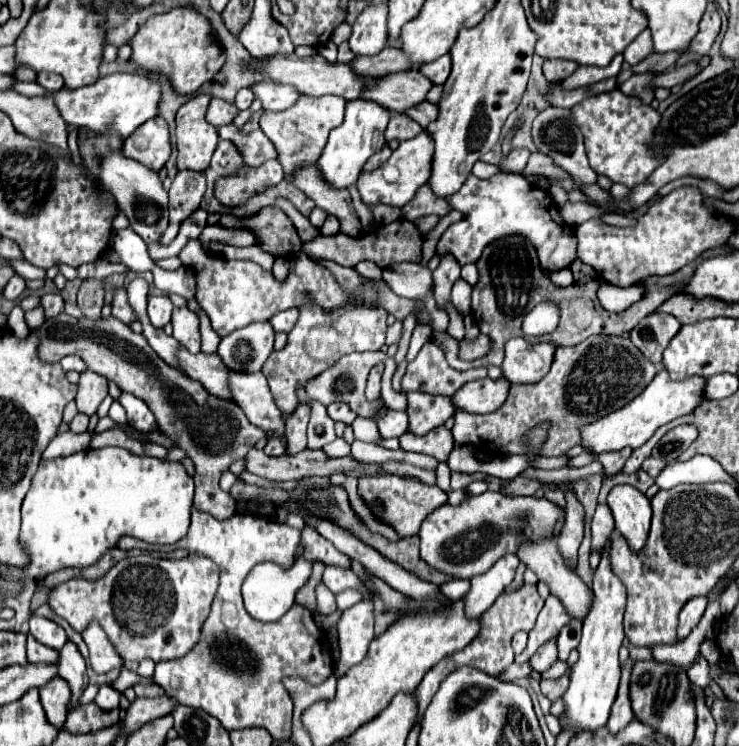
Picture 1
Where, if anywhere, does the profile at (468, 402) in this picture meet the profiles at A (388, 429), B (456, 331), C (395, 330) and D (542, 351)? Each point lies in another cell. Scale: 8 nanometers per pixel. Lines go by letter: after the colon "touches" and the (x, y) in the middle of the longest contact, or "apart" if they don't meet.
A: apart
B: apart
C: apart
D: touches (506, 379)

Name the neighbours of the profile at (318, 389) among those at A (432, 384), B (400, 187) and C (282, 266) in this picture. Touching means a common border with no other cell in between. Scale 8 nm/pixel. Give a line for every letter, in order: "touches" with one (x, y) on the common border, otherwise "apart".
A: apart
B: apart
C: apart

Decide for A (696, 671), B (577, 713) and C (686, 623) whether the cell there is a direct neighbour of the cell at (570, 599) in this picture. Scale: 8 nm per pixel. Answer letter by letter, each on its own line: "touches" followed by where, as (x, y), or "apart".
A: apart
B: touches (591, 603)
C: apart

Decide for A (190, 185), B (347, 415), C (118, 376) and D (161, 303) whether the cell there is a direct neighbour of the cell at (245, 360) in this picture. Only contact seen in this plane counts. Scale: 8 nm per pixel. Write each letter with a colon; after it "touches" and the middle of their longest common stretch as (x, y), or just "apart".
A: apart
B: apart
C: touches (244, 372)
D: apart

